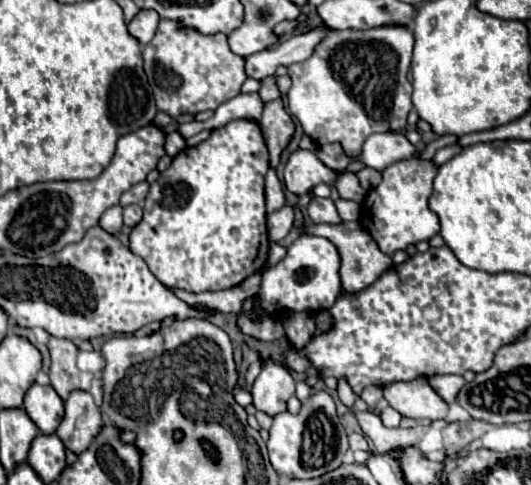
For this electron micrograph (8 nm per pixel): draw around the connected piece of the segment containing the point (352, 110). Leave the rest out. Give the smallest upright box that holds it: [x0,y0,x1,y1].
[288,24,414,154]

